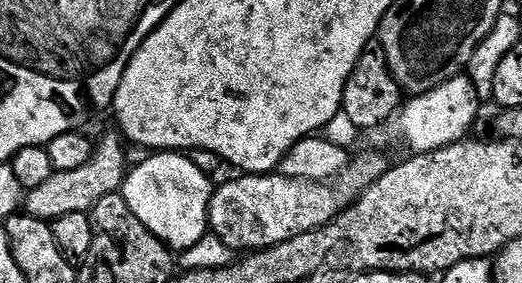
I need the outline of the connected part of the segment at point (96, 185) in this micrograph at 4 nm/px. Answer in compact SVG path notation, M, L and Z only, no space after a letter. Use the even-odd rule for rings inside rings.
M121 135L106 136L97 141L94 159L90 160L80 170L55 172L44 186L36 186L25 193L25 215L52 222L56 218L64 218L64 214L77 212L89 213L105 196L113 196L121 189L123 180L128 175L125 162L127 145Z

